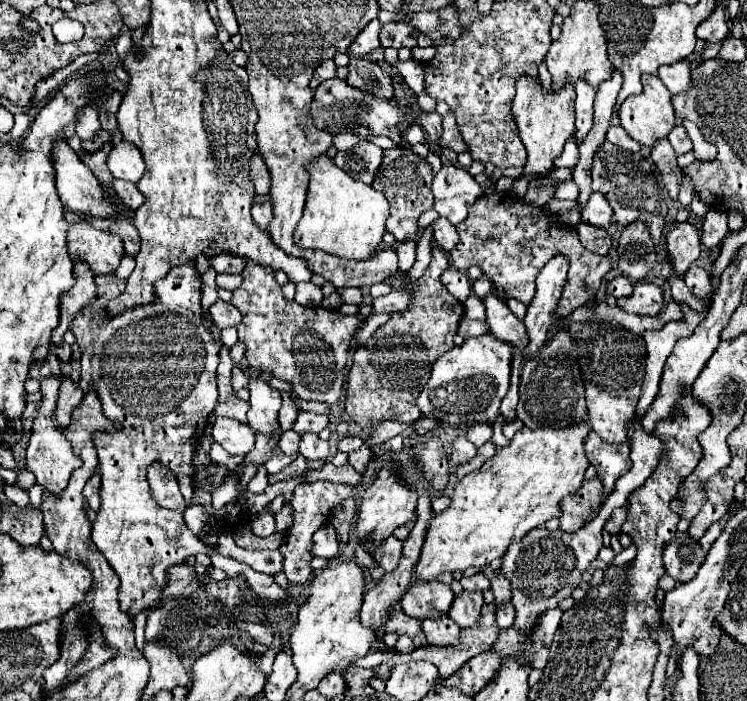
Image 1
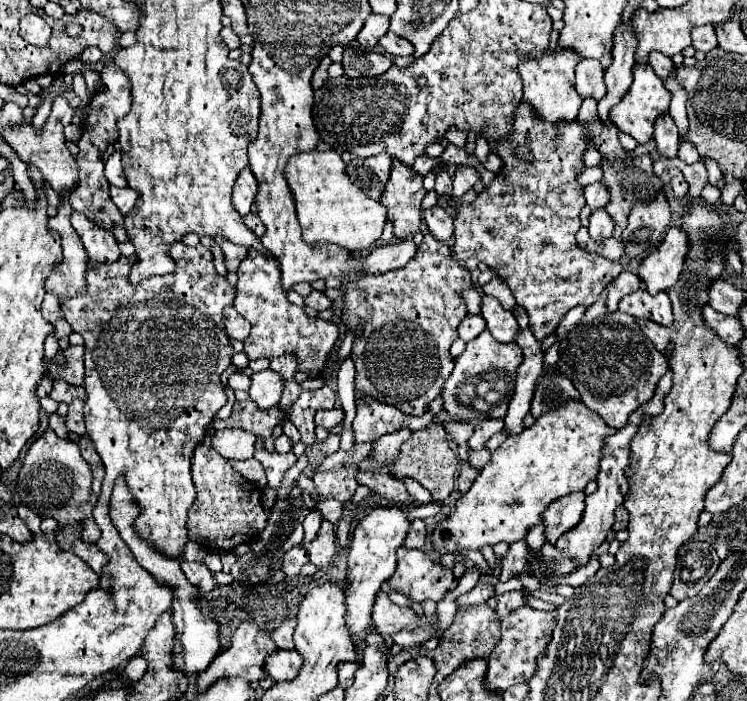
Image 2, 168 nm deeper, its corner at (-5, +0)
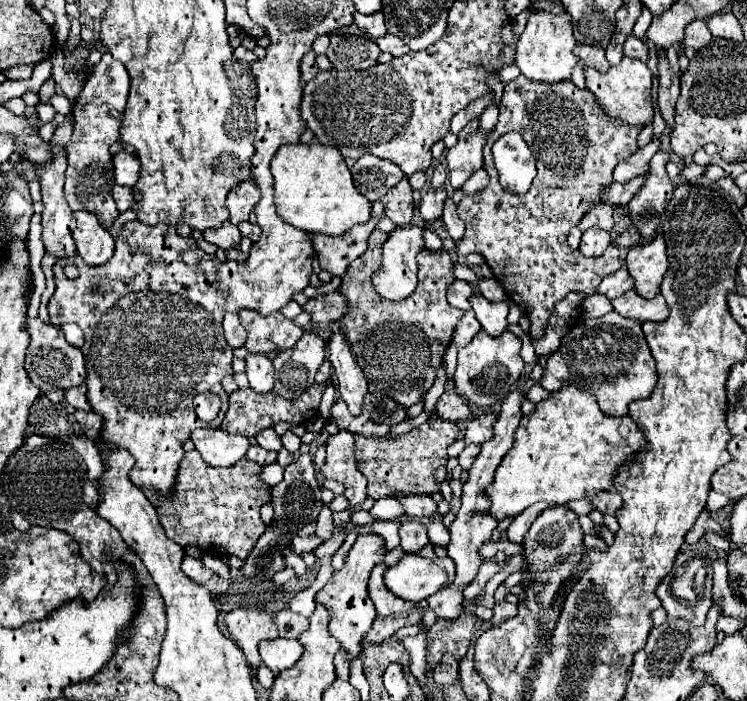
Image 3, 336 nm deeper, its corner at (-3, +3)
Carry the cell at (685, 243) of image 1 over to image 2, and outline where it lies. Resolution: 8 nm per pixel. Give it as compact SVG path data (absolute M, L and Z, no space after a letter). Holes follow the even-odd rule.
M669 228L661 246L649 254L639 268L639 278L647 284L649 294L669 290L685 268L689 238L681 228Z

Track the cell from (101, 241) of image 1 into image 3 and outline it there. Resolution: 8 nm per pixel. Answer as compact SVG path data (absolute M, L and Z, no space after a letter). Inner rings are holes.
M75 211L77 229L73 231L73 239L77 245L77 253L89 265L101 265L111 259L115 253L115 241L107 229L99 225L95 215L89 211Z

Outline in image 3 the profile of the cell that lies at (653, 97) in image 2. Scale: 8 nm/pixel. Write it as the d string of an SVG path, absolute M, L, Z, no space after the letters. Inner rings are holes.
M623 57L619 67L609 67L607 73L599 73L593 67L585 67L585 85L597 95L597 101L607 109L609 115L631 125L649 125L653 121L653 99L651 99L651 71L649 67L631 57Z

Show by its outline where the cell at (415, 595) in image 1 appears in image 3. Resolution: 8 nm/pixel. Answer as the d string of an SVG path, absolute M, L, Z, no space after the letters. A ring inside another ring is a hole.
M405 555L395 567L389 567L385 571L385 585L389 587L389 591L393 591L397 597L409 599L413 603L419 603L427 597L431 597L433 593L437 593L439 589L451 585L455 579L455 563L449 557L419 557L419 555Z

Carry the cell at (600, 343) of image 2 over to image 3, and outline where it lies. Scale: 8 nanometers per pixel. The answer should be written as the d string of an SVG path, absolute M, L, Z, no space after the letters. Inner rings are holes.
M615 311L597 319L581 319L563 339L561 347L547 359L541 387L559 391L563 385L577 385L597 397L605 415L627 415L627 405L651 395L657 383L655 359L645 343L641 323L625 319Z

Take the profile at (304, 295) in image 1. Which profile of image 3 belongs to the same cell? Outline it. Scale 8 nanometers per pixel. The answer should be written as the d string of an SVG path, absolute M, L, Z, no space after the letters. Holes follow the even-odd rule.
M329 293L309 299L305 303L305 311L311 315L313 323L333 323L347 315L347 299L343 299L341 293Z

